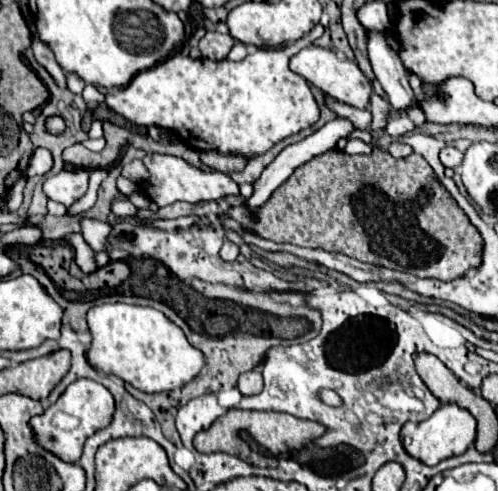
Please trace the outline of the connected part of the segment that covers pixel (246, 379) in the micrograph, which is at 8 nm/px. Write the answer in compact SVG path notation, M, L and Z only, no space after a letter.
M251 370L251 372L243 372L241 376L239 376L239 390L241 390L241 394L259 394L261 392L261 388L263 388L263 376L261 376L261 372L257 372L257 370Z

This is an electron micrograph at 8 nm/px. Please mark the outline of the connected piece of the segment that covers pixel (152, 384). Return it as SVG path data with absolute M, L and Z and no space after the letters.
M120 302L101 304L89 310L87 322L93 334L87 362L143 392L153 394L183 388L205 364L203 352L193 348L183 330L155 308Z

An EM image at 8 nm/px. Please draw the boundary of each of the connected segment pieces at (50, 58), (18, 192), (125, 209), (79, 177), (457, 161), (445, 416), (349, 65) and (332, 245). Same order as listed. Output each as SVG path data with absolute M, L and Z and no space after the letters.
M39 36L31 42L31 48L33 48L33 54L35 54L37 62L55 78L57 86L59 86L59 88L67 88L65 72L63 72L63 68L57 64L57 60L55 60L55 56L53 56L53 50L51 50Z
M21 176L21 178L13 184L13 188L11 188L11 196L9 196L9 202L7 202L9 212L17 212L17 208L21 206L21 202L23 202L23 188L25 188L25 182L27 182L27 178Z
M115 198L111 204L111 210L117 218L129 218L129 216L137 214L137 208L131 204L129 198Z
M63 168L59 174L49 176L43 184L43 192L47 198L65 204L67 208L75 204L85 192L87 192L87 178L89 170L87 168Z
M445 146L445 148L441 150L441 162L443 162L445 168L453 168L453 170L457 170L457 168L461 166L461 160L463 160L463 154L461 154L457 148L453 148L453 146Z
M441 404L427 420L423 422L407 422L401 430L401 440L405 450L421 460L427 466L435 466L445 458L463 454L473 442L475 442L475 418L469 410L457 406L457 404Z
M307 46L303 48L299 54L295 54L289 62L291 70L301 74L307 82L315 84L321 92L337 98L339 102L351 104L355 108L365 108L369 94L373 92L373 86L369 84L369 80L365 78L365 74L359 70L357 62L347 60L347 58L339 58L333 50L329 48L319 48L319 46Z
M373 146L371 154L357 156L349 156L343 150L329 150L297 168L255 216L257 220L251 222L249 230L261 238L341 252L361 262L409 272L417 278L439 278L449 282L461 278L469 268L475 268L475 264L481 264L481 234L469 224L459 204L449 198L449 192L441 188L433 168L419 154L393 158L387 150L377 146Z

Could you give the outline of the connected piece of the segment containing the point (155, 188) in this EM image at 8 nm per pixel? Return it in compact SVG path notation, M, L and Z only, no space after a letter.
M145 154L143 156L143 164L147 166L149 170L149 178L145 182L139 184L139 190L149 198L153 200L159 208L163 206L169 206L177 200L185 200L185 202L201 202L201 200L219 200L223 196L229 196L229 194L237 194L235 188L237 182L233 182L233 178L229 174L223 174L219 170L211 170L211 172L205 172L205 170L199 170L195 166L191 166L187 160L183 158L177 158L177 156L169 156L169 154Z

